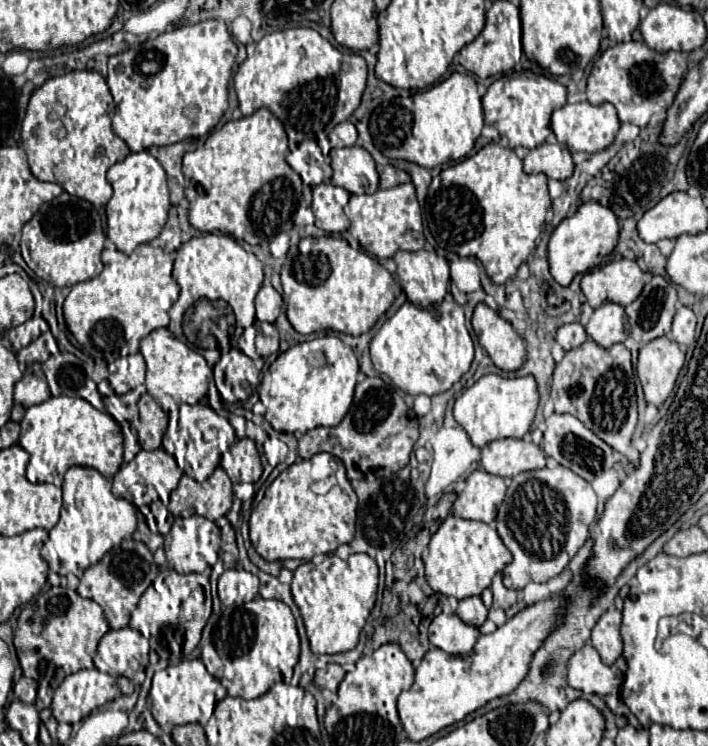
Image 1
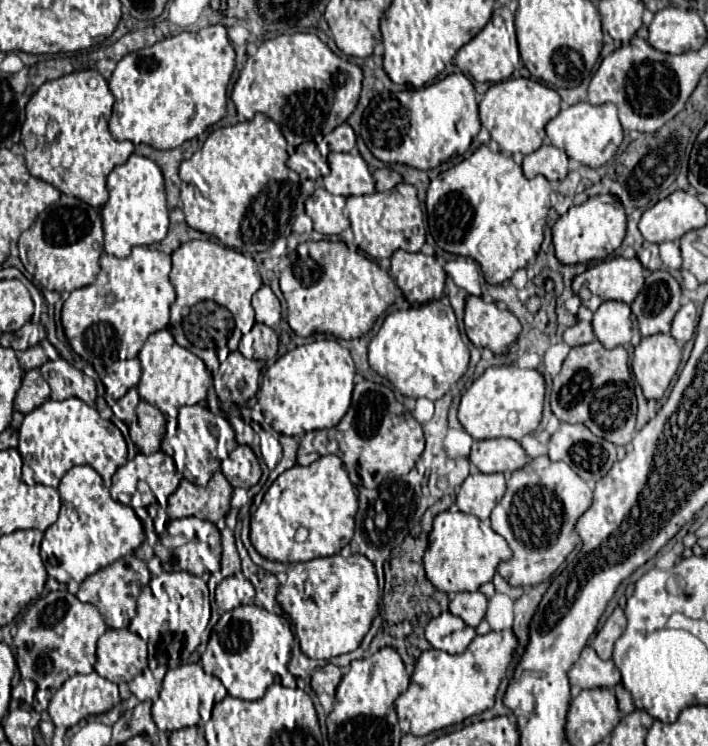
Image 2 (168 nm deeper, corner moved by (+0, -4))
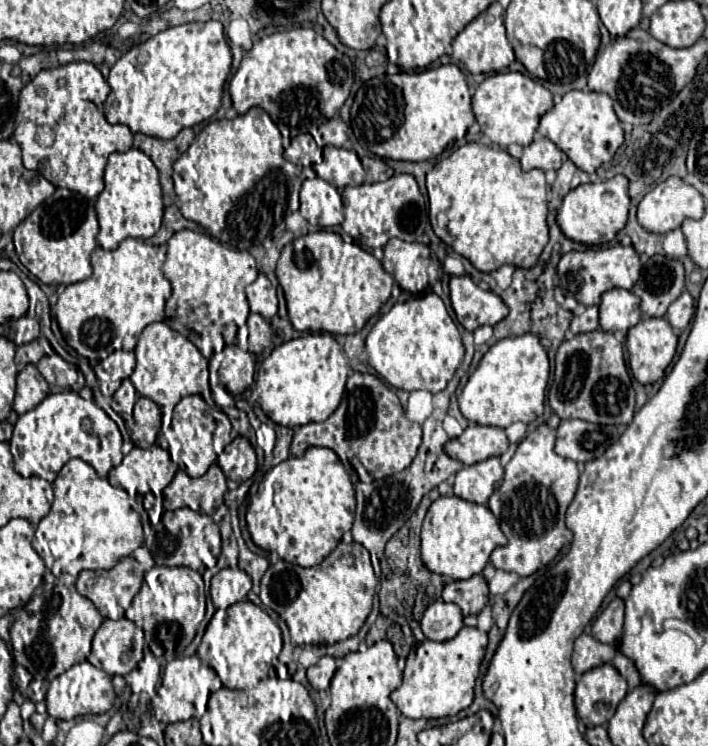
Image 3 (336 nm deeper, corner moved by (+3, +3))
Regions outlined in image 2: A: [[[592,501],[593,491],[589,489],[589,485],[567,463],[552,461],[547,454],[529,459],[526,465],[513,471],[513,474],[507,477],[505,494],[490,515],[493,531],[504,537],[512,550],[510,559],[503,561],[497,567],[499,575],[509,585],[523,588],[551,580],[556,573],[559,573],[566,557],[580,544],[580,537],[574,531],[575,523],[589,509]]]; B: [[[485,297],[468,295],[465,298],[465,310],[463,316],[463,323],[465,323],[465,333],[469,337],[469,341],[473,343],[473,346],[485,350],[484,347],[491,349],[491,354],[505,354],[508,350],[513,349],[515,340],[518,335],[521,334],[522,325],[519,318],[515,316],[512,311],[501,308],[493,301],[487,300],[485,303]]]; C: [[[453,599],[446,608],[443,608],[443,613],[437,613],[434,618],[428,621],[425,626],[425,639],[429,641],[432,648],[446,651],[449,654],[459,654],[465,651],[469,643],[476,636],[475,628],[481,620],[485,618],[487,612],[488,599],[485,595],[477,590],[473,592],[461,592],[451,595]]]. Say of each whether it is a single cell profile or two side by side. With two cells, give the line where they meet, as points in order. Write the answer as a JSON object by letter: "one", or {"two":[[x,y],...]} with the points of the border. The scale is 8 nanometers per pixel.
{"A":"one","B":"one","C":{"two":[[445,608],[460,618],[474,628]]}}

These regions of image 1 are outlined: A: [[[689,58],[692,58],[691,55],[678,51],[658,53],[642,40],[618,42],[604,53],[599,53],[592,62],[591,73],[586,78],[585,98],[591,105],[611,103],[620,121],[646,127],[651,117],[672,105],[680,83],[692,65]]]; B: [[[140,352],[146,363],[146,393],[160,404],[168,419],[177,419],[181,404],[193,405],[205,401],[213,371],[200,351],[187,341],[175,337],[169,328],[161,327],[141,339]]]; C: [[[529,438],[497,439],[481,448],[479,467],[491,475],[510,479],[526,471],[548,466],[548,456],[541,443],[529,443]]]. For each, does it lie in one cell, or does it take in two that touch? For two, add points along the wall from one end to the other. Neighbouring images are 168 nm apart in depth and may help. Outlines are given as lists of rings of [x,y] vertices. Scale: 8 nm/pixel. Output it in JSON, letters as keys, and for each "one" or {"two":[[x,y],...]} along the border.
{"A":"one","B":"one","C":"one"}

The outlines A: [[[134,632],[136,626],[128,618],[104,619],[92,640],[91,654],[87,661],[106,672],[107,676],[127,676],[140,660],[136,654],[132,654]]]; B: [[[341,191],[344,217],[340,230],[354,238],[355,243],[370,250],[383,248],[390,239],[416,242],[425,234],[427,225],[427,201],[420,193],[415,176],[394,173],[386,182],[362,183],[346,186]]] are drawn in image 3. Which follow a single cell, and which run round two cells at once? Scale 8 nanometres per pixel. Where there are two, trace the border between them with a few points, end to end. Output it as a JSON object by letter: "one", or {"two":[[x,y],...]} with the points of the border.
{"A":"one","B":"one"}

